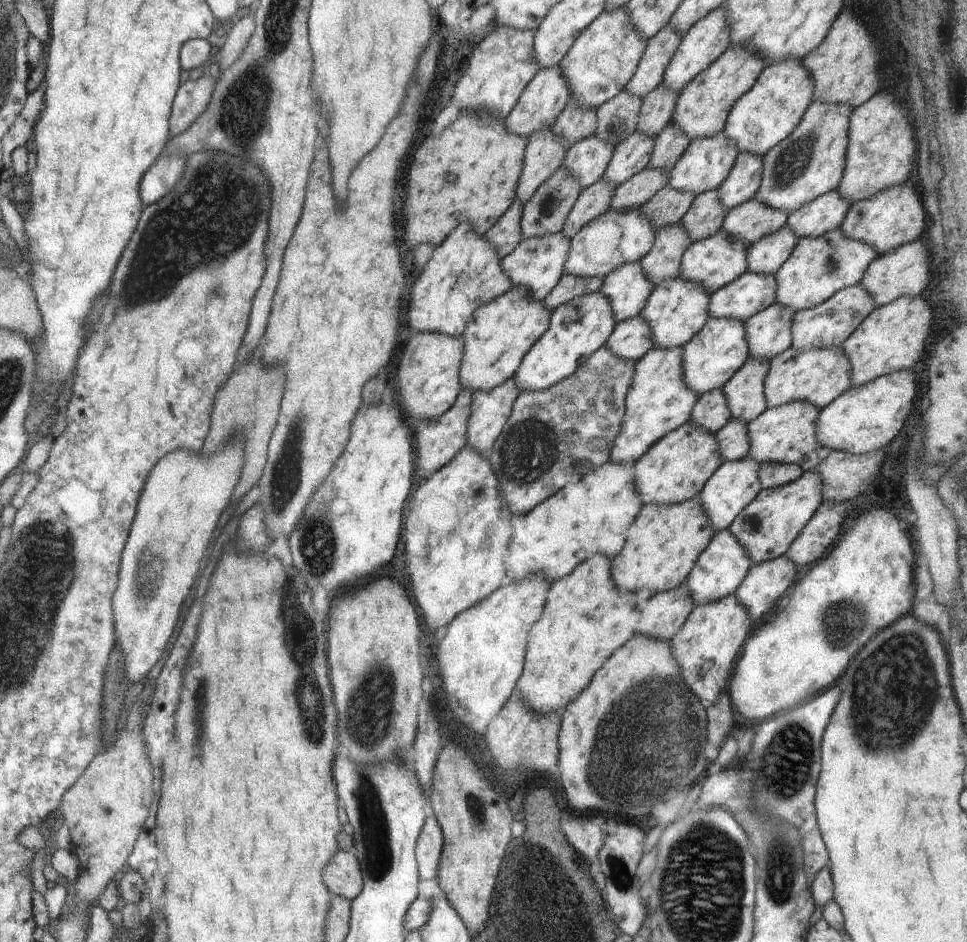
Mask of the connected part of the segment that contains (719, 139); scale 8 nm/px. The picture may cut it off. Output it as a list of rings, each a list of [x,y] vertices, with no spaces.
[[[723,130],[713,137],[692,139],[671,168],[668,185],[679,191],[691,192],[694,196],[706,191],[718,190],[727,180],[739,154],[740,150],[736,143],[729,139]]]

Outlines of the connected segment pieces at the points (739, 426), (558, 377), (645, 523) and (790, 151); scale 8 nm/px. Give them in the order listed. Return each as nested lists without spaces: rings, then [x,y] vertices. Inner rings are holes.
[[[731,418],[716,434],[719,453],[724,461],[735,461],[749,456],[751,440],[743,420]]]
[[[601,290],[563,302],[553,310],[547,332],[526,352],[514,380],[522,391],[544,391],[555,386],[604,346],[617,325],[611,301]]]
[[[698,498],[687,500],[684,503],[661,505],[658,503],[644,503],[638,516],[634,520],[626,544],[616,558],[611,560],[611,576],[615,586],[624,592],[660,592],[674,591],[682,586],[690,575],[692,568],[698,563],[699,556],[710,546],[715,537],[715,530],[703,505]]]
[[[812,102],[795,130],[763,156],[762,186],[755,199],[790,214],[836,190],[846,170],[852,114],[852,105]]]

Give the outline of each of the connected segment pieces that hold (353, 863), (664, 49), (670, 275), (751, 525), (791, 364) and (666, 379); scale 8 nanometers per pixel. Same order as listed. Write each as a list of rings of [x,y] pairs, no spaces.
[[[338,850],[324,872],[326,886],[332,894],[356,899],[363,890],[362,866],[354,851]]]
[[[670,25],[655,38],[648,39],[646,54],[640,59],[634,78],[626,86],[627,90],[642,99],[662,83],[666,67],[682,39],[683,34]]]
[[[681,220],[658,230],[654,246],[639,260],[656,287],[681,276],[683,255],[692,243]]]
[[[812,470],[803,471],[802,478],[798,478],[792,483],[786,483],[782,487],[773,489],[762,489],[759,496],[740,511],[738,518],[727,530],[730,530],[732,536],[747,550],[747,556],[751,558],[752,566],[767,563],[768,560],[786,555],[786,552],[791,549],[791,545],[802,535],[803,529],[811,521],[812,515],[822,506],[822,502],[823,480]]]
[[[791,346],[770,361],[766,378],[767,406],[806,401],[822,410],[853,386],[851,370],[851,360],[840,347],[795,349]]]
[[[654,347],[637,360],[634,382],[627,392],[623,430],[612,447],[612,460],[615,463],[636,462],[664,435],[689,422],[699,394],[683,379],[683,348]]]

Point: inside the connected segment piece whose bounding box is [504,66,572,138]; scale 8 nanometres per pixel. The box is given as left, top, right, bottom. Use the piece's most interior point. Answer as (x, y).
(547, 94)

